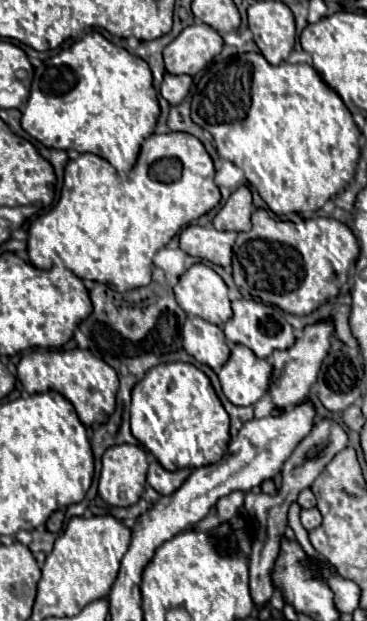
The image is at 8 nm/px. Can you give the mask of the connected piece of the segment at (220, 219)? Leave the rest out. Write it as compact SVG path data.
M238 187L226 205L214 217L214 227L218 231L250 231L250 213L252 213L252 195L248 187Z

